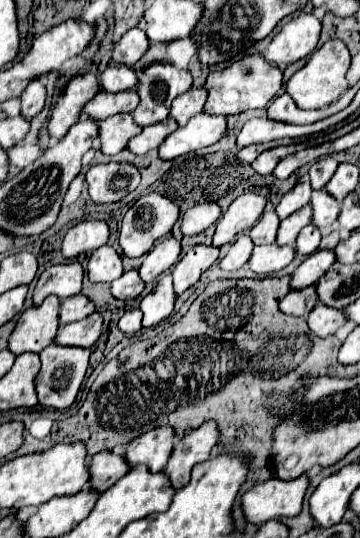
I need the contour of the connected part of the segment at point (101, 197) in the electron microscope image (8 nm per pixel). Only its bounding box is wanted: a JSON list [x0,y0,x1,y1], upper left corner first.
[87,163,141,203]

